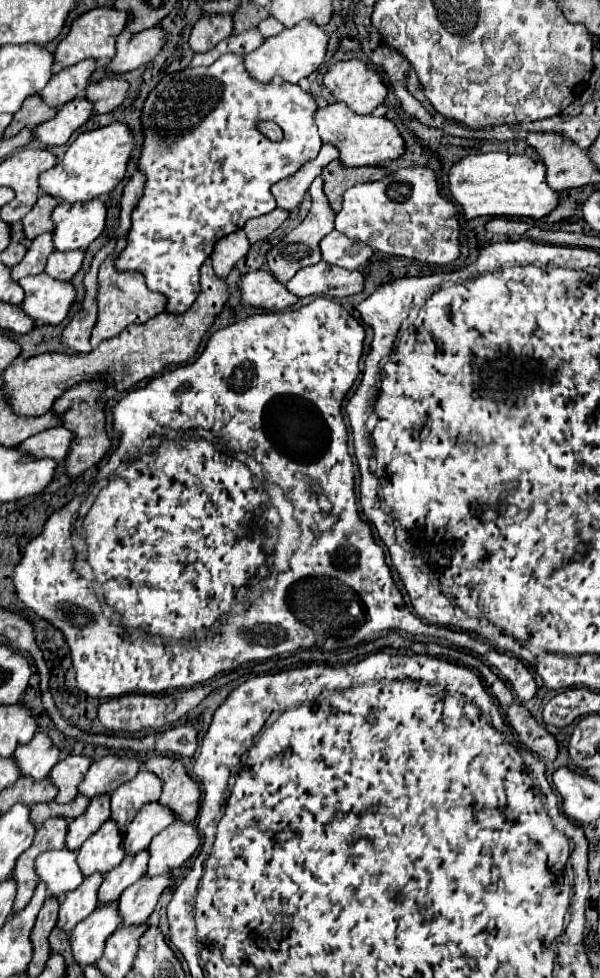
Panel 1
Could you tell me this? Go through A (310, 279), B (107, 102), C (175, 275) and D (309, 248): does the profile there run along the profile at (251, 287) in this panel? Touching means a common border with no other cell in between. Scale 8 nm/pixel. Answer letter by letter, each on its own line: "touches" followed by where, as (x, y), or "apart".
A: touches (290, 292)
B: apart
C: apart
D: touches (273, 276)

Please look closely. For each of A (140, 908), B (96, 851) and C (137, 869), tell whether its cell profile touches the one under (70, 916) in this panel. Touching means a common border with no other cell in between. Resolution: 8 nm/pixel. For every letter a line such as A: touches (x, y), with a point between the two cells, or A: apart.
A: apart
B: touches (94, 873)
C: touches (98, 890)

